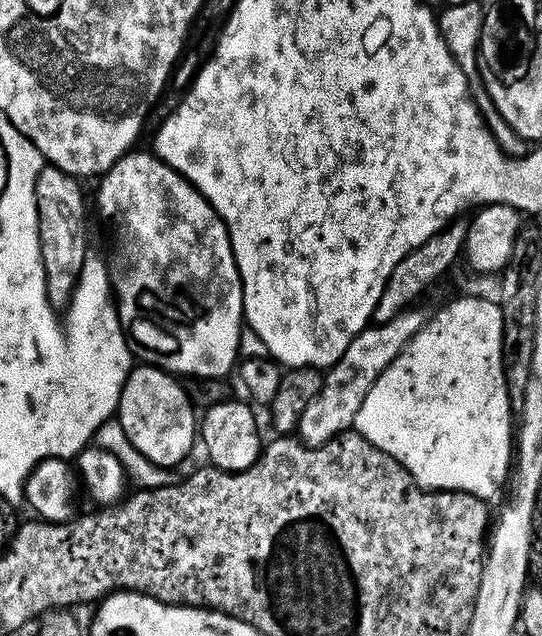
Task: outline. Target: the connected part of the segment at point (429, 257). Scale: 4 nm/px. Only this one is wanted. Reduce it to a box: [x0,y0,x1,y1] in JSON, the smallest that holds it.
[371,221,468,324]

